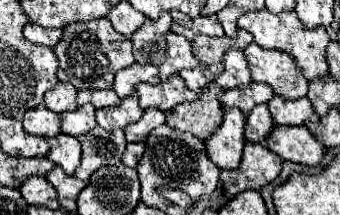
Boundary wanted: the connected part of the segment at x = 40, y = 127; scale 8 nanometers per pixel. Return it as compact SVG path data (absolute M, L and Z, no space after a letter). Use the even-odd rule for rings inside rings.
M44 105L26 111L22 123L24 123L24 129L32 135L52 137L52 135L60 133L60 115L46 109Z

